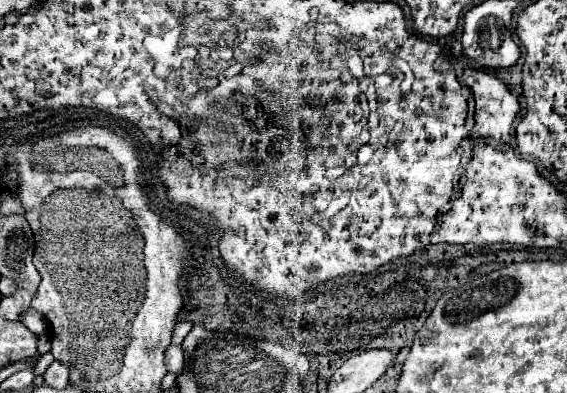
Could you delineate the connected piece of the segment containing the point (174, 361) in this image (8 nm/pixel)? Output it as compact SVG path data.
M170 345L166 349L166 367L170 373L174 373L176 377L182 373L184 369L184 353L182 353L182 347L178 345Z

